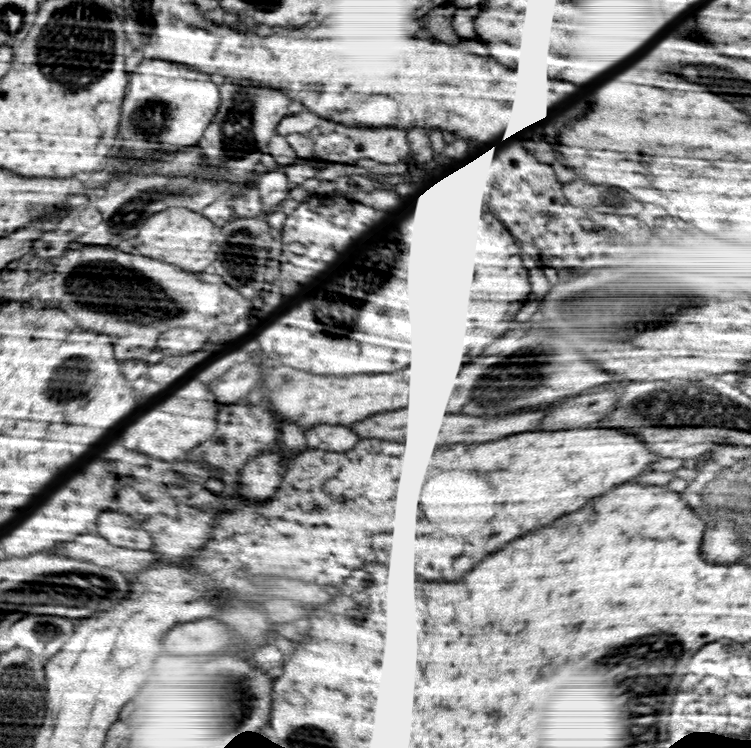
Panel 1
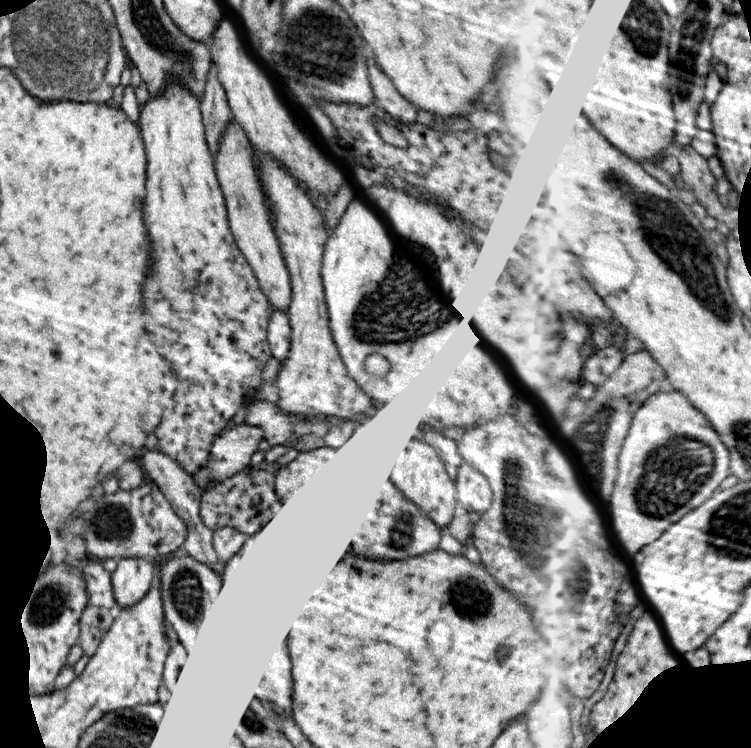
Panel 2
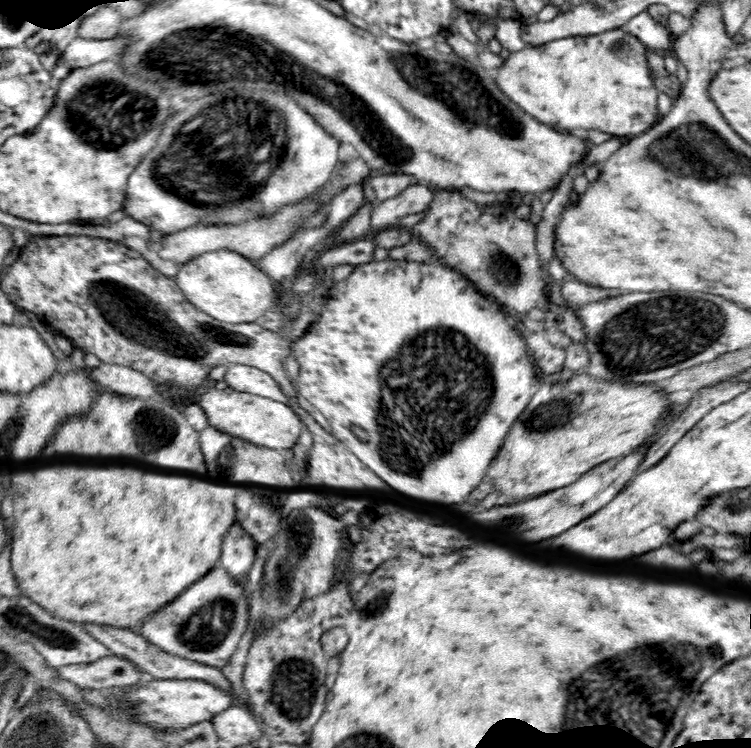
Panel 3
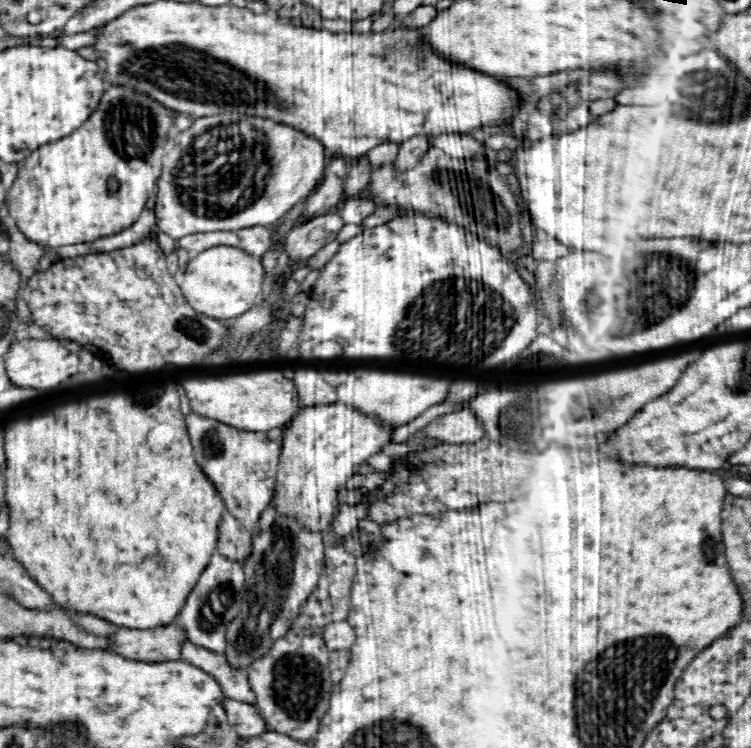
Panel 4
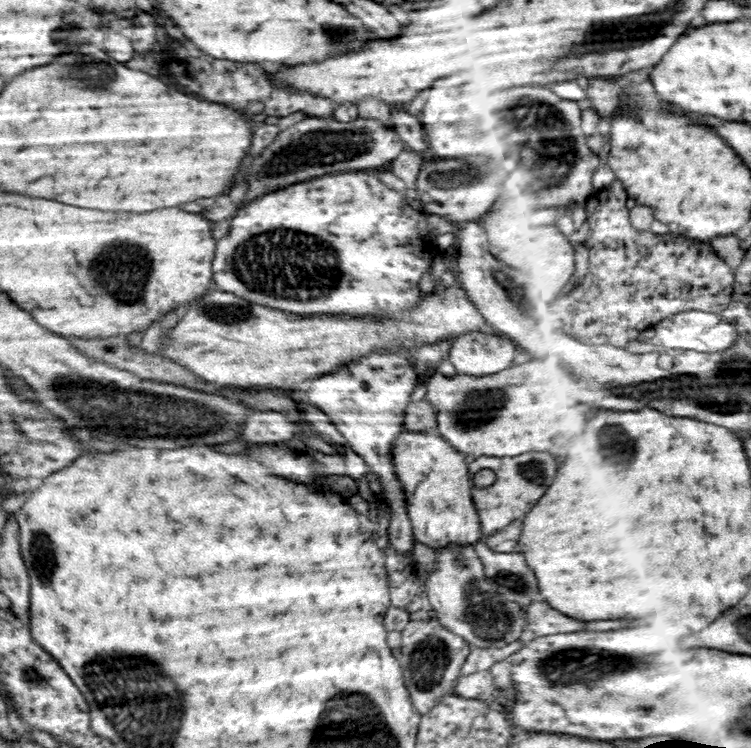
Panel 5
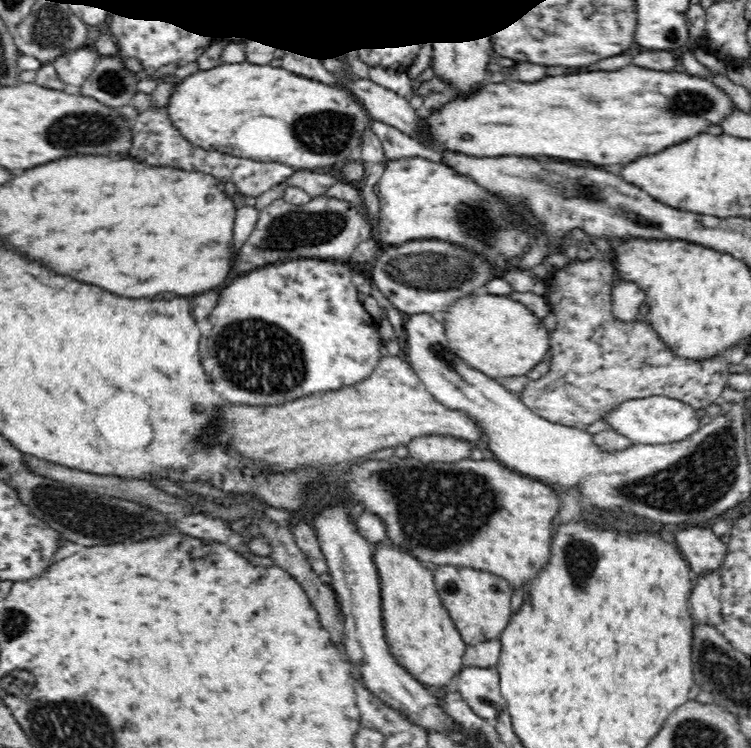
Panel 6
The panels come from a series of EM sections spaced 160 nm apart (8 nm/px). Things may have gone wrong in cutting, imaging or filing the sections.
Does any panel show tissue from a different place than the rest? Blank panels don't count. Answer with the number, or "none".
none

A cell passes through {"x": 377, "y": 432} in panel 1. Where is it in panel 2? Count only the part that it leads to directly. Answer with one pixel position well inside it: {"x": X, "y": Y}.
{"x": 235, "y": 170}

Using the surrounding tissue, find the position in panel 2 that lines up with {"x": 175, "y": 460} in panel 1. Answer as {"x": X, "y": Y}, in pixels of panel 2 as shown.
{"x": 282, "y": 478}

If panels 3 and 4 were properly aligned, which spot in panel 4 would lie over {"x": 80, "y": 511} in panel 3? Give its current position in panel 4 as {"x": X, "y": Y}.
{"x": 77, "y": 483}

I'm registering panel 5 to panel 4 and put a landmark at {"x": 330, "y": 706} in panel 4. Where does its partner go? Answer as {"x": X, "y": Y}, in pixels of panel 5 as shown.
{"x": 401, "y": 678}

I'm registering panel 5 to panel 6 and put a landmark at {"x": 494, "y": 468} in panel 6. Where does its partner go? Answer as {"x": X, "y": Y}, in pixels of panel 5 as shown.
{"x": 537, "y": 362}

